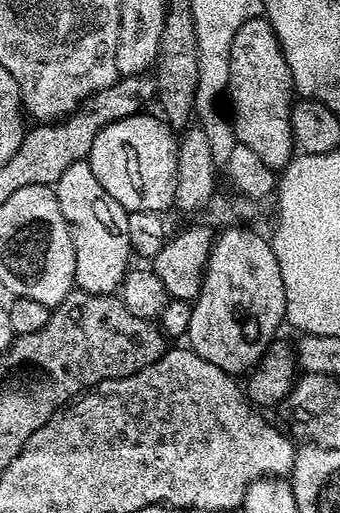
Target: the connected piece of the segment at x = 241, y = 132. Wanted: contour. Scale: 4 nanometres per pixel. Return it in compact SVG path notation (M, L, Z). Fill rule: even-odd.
M259 16L240 24L240 32L236 32L236 36L232 40L232 56L230 57L229 88L226 97L230 121L232 120L235 141L250 148L266 166L273 170L285 169L296 150L293 128L291 128L293 92L291 69L288 68L288 60L284 60L280 40L269 20L265 16Z

